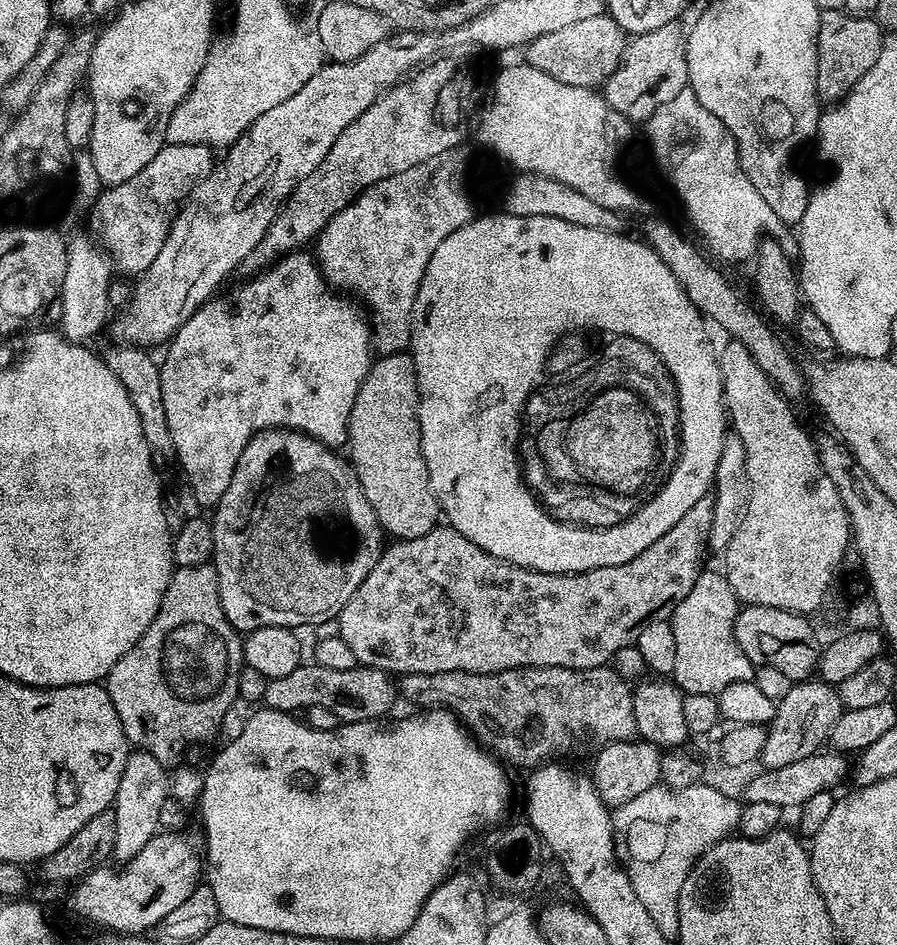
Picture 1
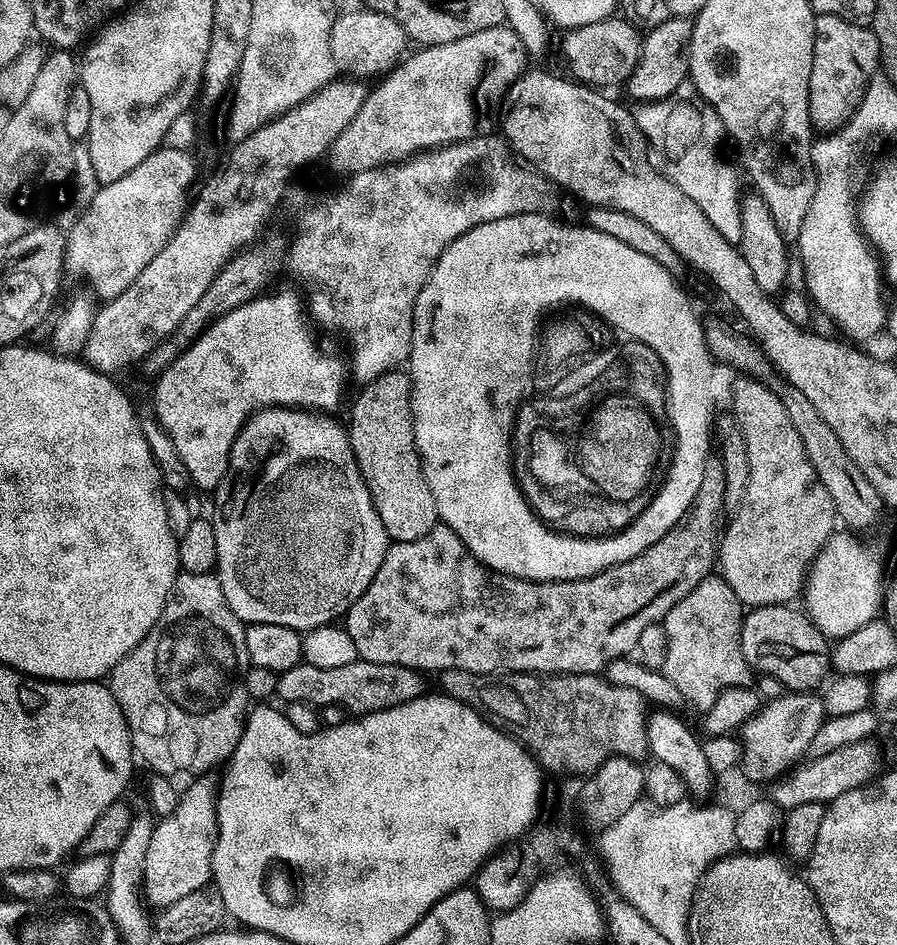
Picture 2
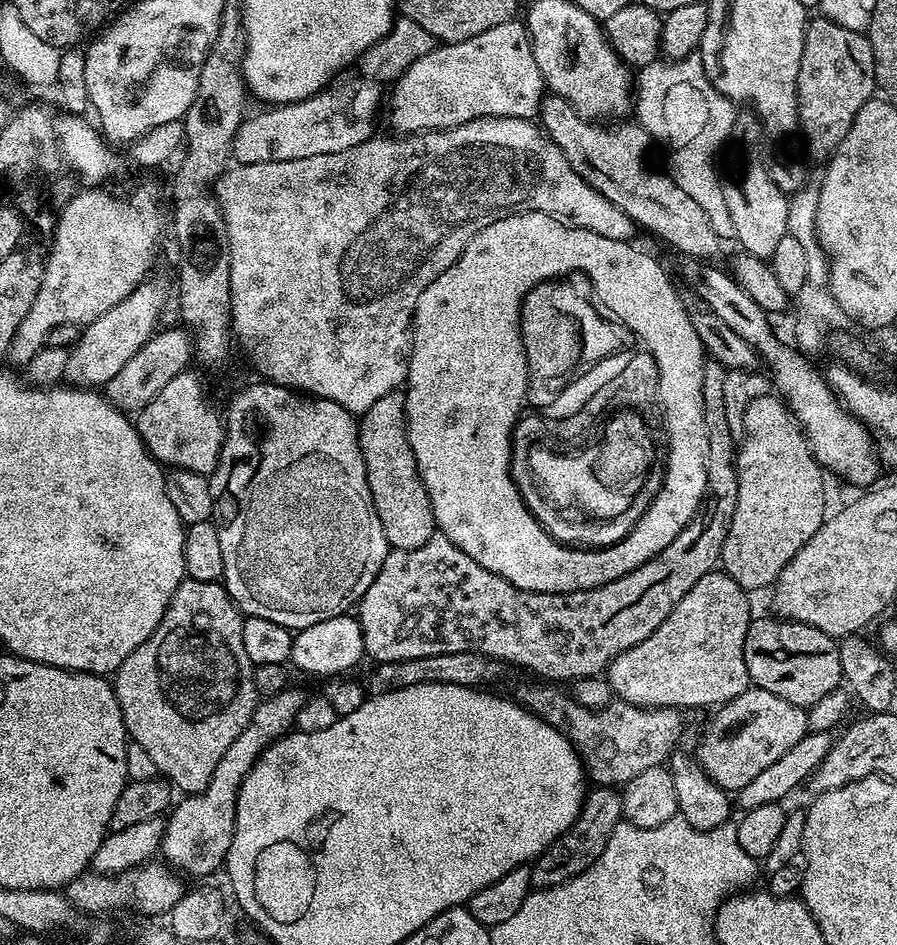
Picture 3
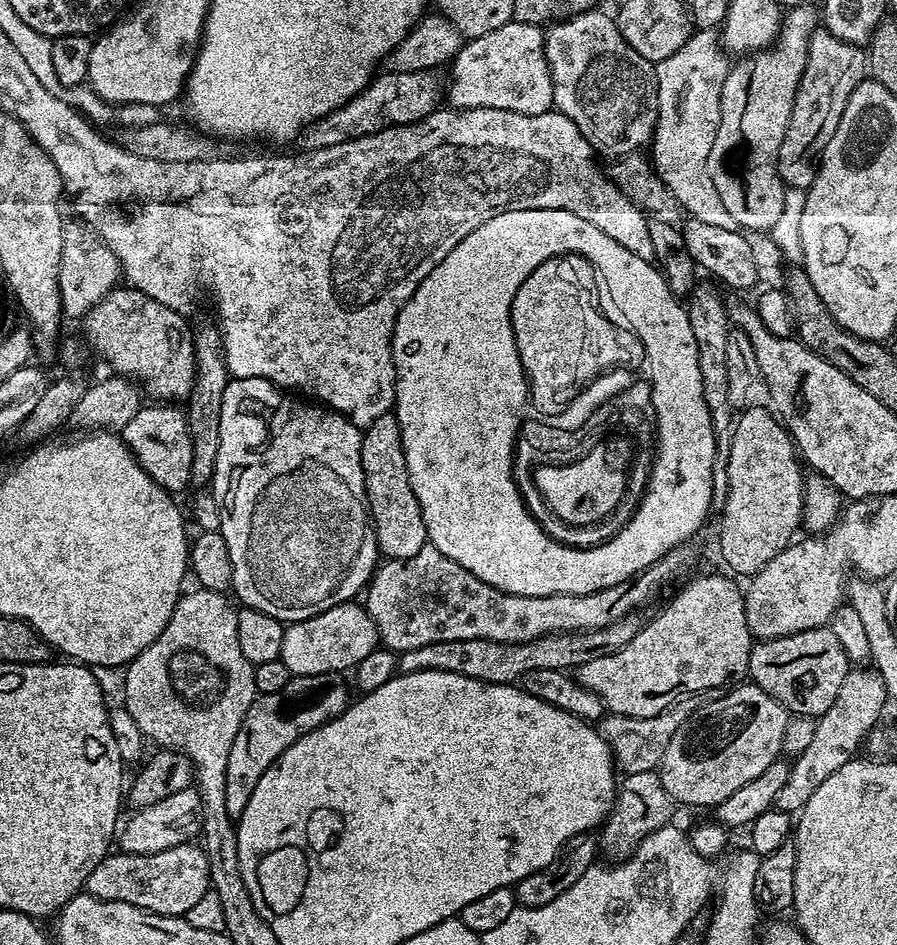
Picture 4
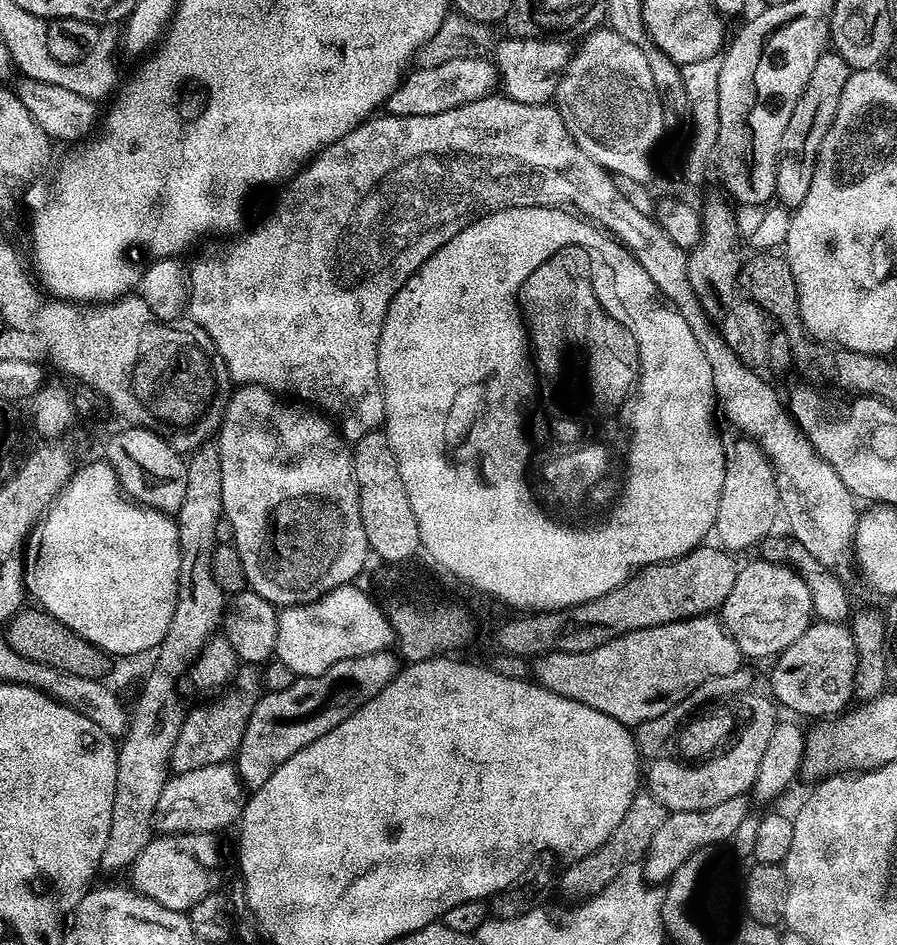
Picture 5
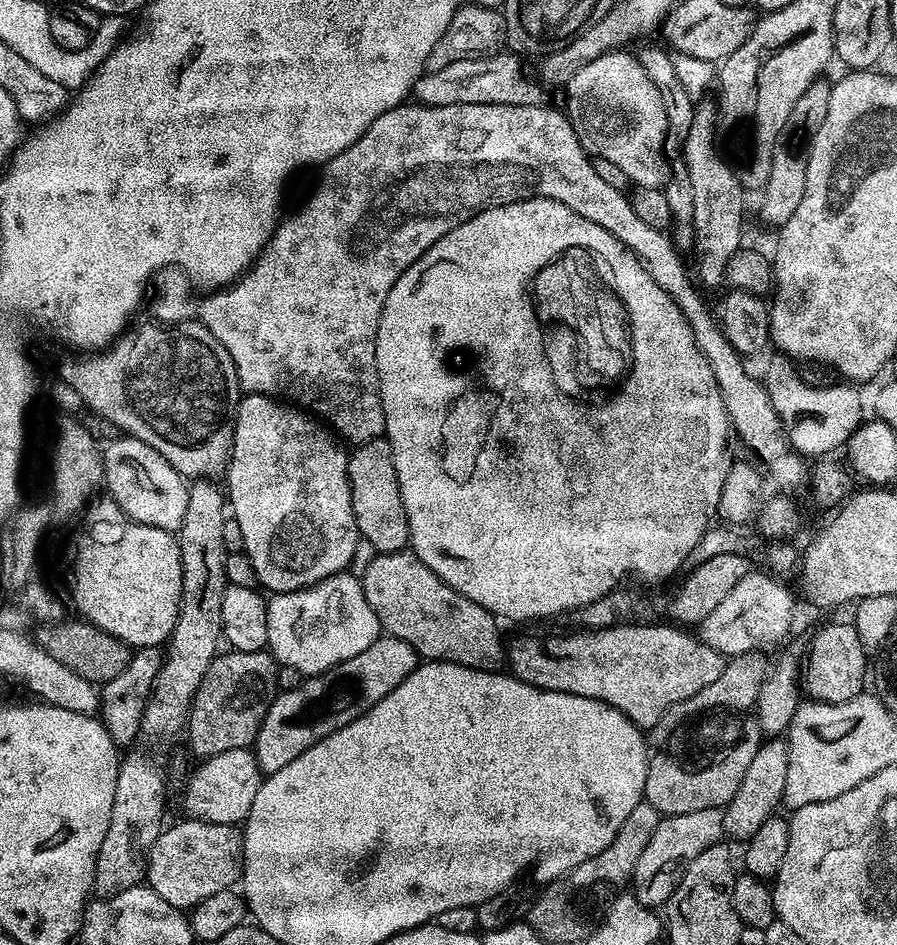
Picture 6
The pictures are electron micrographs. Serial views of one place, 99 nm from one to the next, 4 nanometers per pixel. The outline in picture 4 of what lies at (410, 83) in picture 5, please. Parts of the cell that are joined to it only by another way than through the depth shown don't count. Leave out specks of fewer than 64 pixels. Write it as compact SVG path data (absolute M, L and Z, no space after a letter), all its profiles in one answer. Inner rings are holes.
M381 71L357 96L350 98L350 102L338 106L338 110L309 124L298 137L299 147L313 152L319 148L334 146L338 142L369 136L399 124L413 124L424 120L431 112L435 112L441 107L446 96L445 81L443 79L440 81L436 76L439 75L435 71Z

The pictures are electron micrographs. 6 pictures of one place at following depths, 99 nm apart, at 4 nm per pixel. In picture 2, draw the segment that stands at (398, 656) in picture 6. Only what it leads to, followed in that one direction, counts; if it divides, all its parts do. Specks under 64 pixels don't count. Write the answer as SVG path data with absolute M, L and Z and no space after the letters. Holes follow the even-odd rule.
M201 774L189 784L192 785L179 793L179 800L173 812L155 821L146 851L143 895L149 905L160 904L161 909L178 902L178 898L186 898L186 894L205 887L212 880L212 859L216 840L220 837L220 822L217 816L218 780L215 775Z

